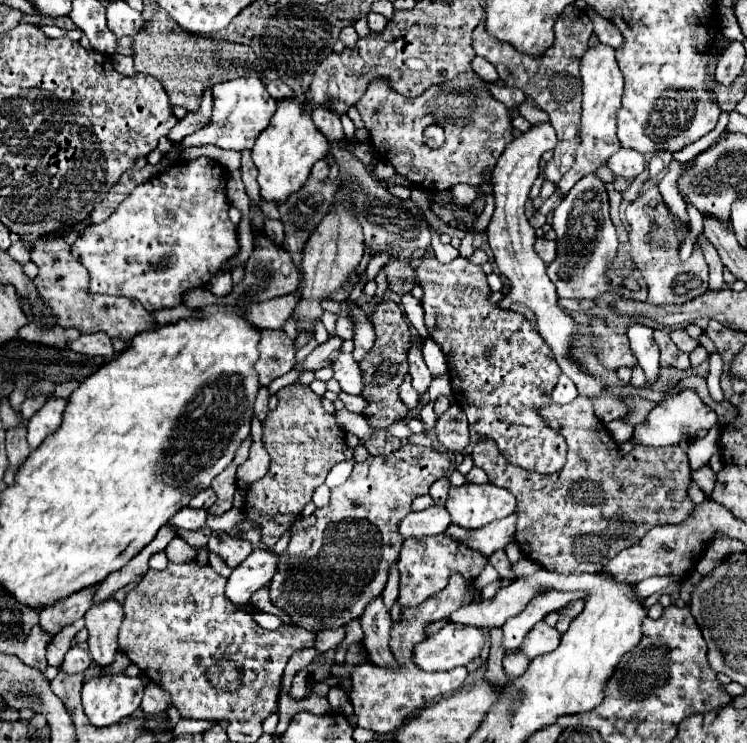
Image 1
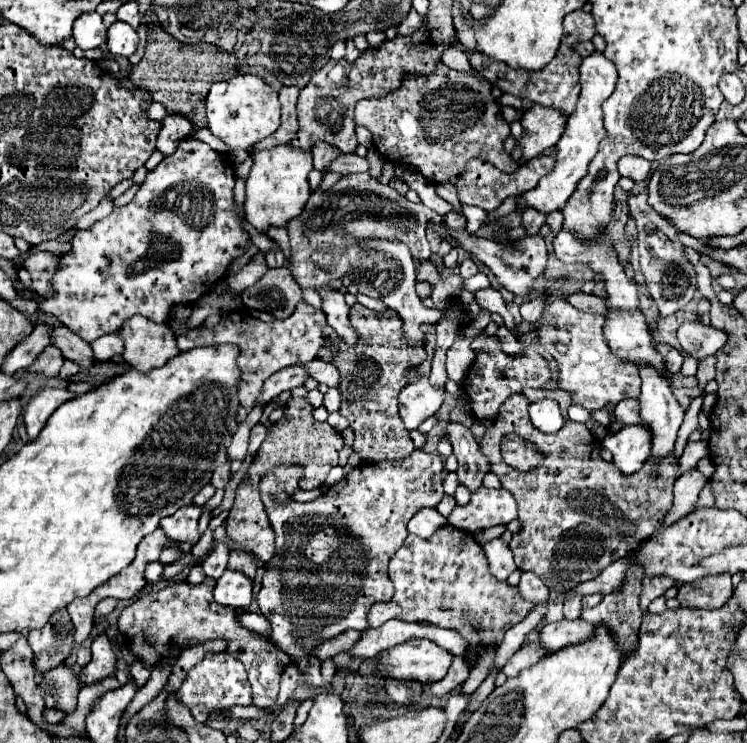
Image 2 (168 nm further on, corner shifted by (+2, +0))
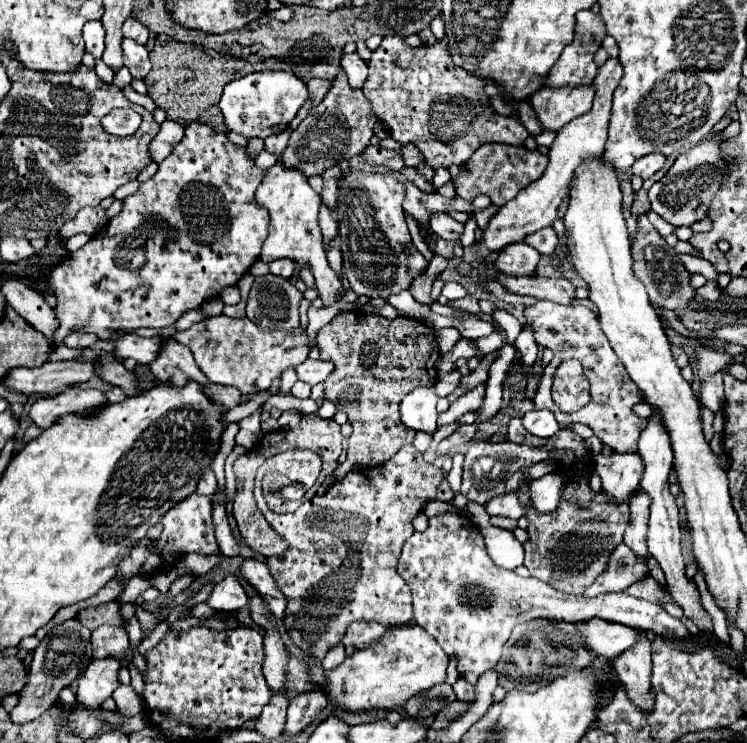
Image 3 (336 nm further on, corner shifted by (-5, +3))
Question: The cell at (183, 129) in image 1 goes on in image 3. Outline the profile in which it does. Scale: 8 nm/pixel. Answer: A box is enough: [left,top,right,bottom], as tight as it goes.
[151,119,185,163]

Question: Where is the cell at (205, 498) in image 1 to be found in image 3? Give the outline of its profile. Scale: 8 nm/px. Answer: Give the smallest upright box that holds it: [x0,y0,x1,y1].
[197,471,217,497]

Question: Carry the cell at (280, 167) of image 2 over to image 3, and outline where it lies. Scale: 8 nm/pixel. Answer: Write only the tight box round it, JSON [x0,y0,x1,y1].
[255,161,343,307]

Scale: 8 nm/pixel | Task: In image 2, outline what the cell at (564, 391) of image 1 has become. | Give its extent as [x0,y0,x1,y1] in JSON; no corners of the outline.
[528,400,562,434]

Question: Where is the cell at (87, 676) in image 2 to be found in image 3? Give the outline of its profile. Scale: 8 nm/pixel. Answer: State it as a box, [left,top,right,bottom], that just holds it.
[77,657,121,707]

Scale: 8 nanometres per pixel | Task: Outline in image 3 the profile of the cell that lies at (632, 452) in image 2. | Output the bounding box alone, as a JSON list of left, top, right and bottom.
[593,453,643,501]

